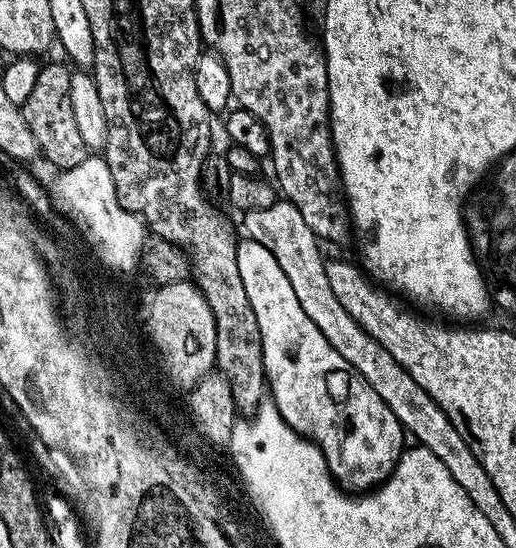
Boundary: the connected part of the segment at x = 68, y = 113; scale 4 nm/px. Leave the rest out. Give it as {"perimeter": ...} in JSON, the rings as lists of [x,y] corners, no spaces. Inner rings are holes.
{"perimeter":[[[64,62],[61,63],[45,63],[40,68],[35,85],[20,109],[23,121],[27,121],[27,129],[35,133],[37,149],[43,159],[45,155],[47,162],[54,163],[54,168],[66,171],[86,159],[87,150],[71,109],[71,71]]]}

